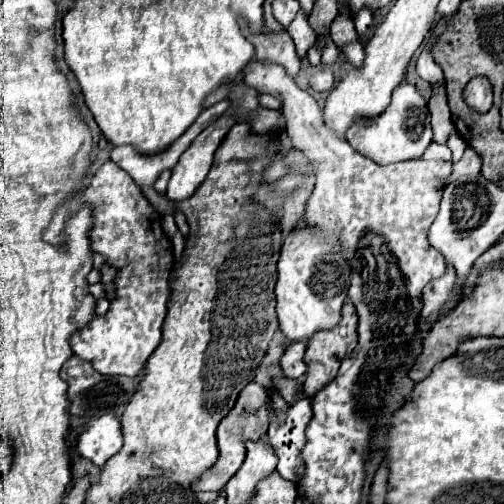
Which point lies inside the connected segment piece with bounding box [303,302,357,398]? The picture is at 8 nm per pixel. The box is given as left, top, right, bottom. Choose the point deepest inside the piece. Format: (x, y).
(325, 350)

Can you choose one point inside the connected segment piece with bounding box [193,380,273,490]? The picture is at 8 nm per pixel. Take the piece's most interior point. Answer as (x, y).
(248, 420)

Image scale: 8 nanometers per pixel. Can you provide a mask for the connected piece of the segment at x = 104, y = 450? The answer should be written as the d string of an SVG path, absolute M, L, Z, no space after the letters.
M113 414L87 418L85 430L77 440L77 452L95 466L103 466L115 452L121 450L121 446L121 424Z

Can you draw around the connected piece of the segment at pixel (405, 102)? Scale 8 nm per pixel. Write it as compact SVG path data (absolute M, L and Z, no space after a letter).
M407 82L401 84L393 92L391 104L379 118L353 126L347 132L347 142L359 154L371 158L377 164L391 164L391 162L421 158L425 148L431 144L431 140L433 140L433 132L431 132L431 124L429 124L427 100L419 94L419 90L415 86L411 86Z

